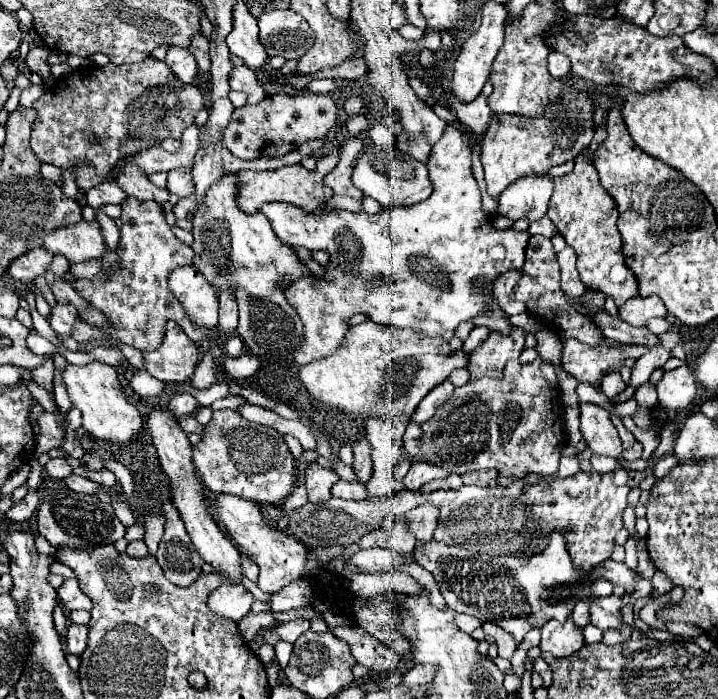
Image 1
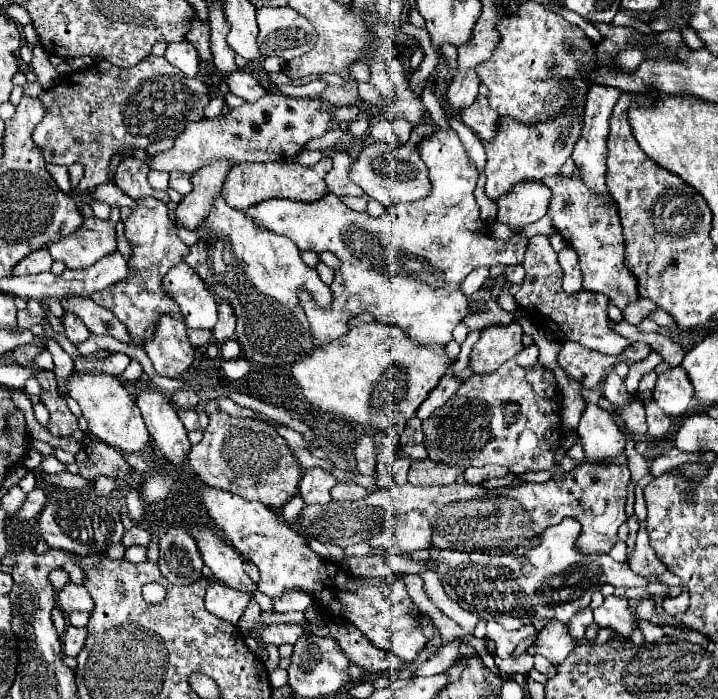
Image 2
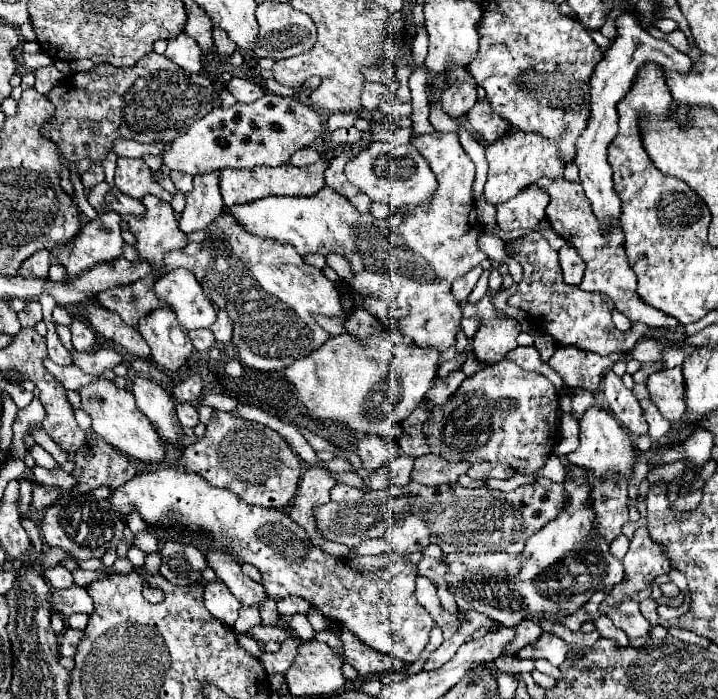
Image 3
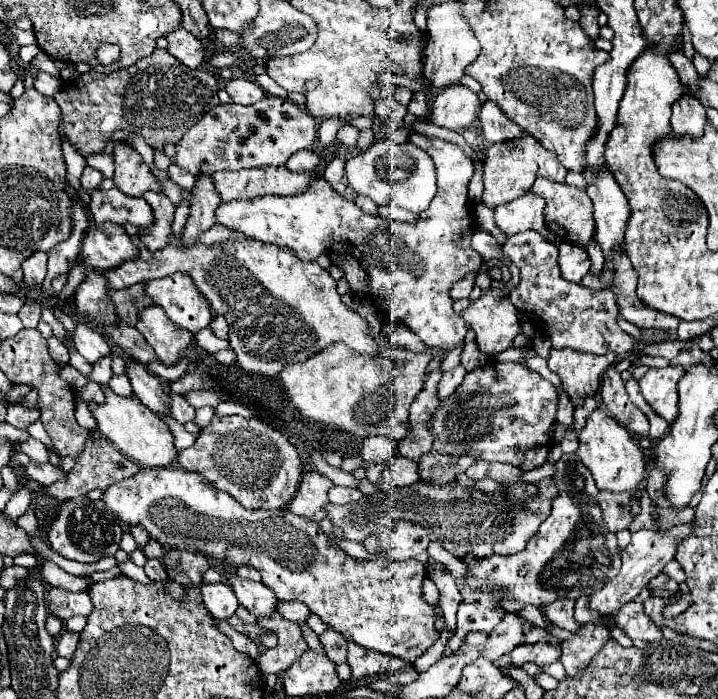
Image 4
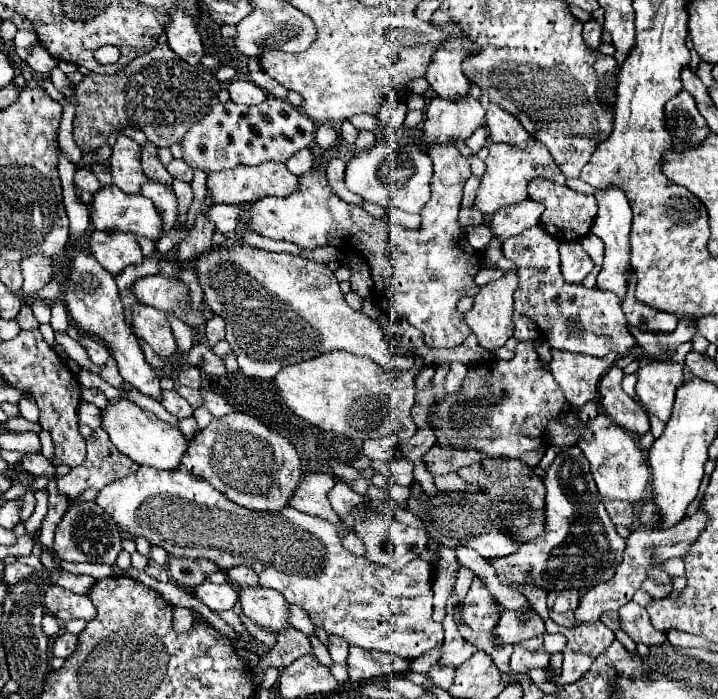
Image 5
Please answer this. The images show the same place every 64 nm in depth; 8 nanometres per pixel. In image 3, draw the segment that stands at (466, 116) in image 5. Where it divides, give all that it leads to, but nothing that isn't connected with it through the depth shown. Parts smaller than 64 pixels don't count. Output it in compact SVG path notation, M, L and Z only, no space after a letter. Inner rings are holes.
M450 84L442 92L440 104L450 118L462 118L476 104L476 88L472 84Z

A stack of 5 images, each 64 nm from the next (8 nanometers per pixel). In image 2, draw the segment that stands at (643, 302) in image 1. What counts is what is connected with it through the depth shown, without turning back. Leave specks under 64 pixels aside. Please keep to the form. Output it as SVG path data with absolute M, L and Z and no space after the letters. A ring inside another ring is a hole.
M640 298L638 302L634 302L634 304L630 304L630 306L626 308L624 320L626 320L628 324L638 324L638 322L640 322L646 314L650 314L652 310L656 310L656 306L654 306L650 300Z

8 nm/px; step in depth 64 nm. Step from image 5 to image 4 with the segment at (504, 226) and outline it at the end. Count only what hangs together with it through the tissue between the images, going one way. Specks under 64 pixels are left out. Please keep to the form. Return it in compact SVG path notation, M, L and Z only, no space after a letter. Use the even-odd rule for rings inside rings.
M528 192L522 198L516 198L514 202L508 202L494 210L496 226L506 236L514 236L522 230L536 230L557 245L558 238L546 228L543 216L544 208L545 200Z

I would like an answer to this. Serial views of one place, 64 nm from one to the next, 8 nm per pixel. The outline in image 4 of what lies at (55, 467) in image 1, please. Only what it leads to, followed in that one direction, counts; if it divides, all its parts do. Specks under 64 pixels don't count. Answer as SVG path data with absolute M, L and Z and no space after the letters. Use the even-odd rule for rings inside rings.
M28 438L24 442L12 442L12 446L24 454L28 454L32 460L36 462L46 462L48 460L48 452L46 452L46 446L36 440L36 438Z

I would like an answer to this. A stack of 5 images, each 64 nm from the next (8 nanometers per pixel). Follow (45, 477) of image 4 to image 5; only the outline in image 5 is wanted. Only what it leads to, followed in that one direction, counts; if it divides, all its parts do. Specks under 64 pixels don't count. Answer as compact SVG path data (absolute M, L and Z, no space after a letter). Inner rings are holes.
M24 452L20 466L22 466L22 470L26 470L30 474L54 478L54 466L46 460L46 456L42 452Z

